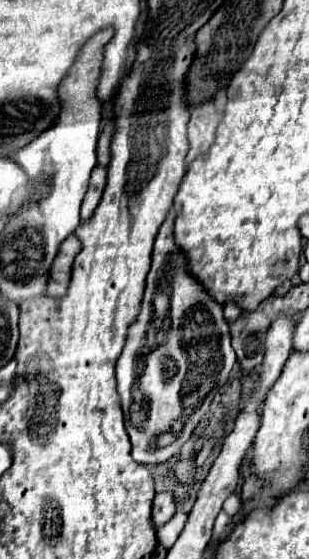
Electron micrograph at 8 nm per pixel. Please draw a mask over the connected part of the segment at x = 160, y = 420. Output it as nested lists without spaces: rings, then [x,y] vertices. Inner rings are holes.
[[[175,210],[167,214],[163,226],[159,228],[141,310],[127,330],[127,342],[115,368],[117,392],[125,416],[125,430],[131,440],[131,456],[139,464],[159,464],[169,460],[181,450],[181,446],[191,438],[199,420],[207,412],[209,402],[217,394],[219,386],[227,382],[237,362],[235,352],[231,348],[231,334],[229,334],[229,324],[223,316],[223,308],[205,290],[205,286],[189,272],[189,260],[185,252],[177,246],[173,236],[173,222],[175,222]],[[177,420],[183,422],[183,428],[179,430],[179,434],[173,434],[173,424]],[[163,434],[173,434],[175,440],[159,442]]]

